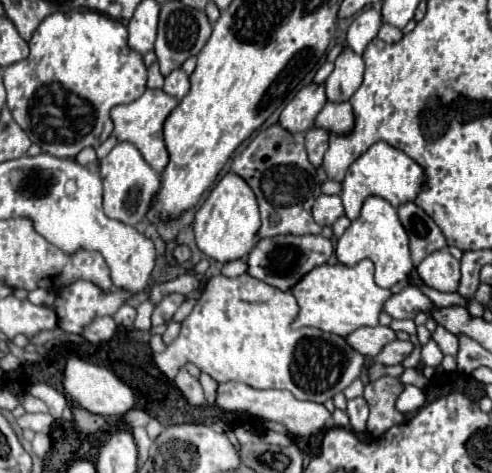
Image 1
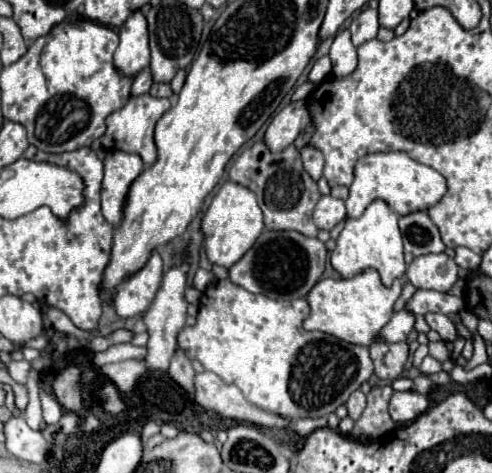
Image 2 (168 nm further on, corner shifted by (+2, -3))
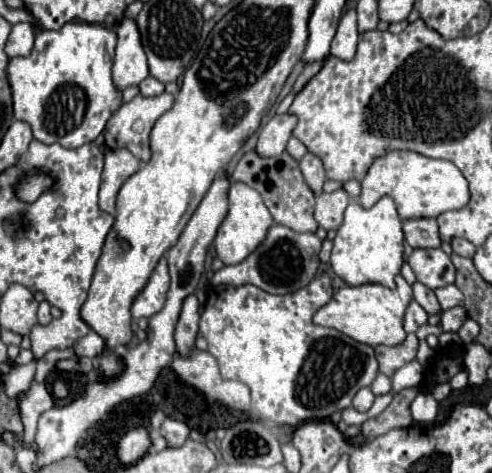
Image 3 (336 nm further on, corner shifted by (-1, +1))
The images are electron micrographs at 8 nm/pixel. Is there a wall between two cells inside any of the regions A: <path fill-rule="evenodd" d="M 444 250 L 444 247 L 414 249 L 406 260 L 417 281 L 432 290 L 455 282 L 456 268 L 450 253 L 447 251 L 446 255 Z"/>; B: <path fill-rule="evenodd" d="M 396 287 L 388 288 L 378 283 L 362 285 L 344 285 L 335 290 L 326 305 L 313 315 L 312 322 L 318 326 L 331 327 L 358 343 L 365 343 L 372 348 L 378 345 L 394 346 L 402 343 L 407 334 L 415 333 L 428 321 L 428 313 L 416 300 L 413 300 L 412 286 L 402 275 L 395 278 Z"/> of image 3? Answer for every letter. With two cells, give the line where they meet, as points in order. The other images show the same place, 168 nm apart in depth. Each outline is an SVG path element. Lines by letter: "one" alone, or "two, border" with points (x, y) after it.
A: one
B: two, border (412, 300), (405, 306), (402, 320), (402, 327), (406, 334)

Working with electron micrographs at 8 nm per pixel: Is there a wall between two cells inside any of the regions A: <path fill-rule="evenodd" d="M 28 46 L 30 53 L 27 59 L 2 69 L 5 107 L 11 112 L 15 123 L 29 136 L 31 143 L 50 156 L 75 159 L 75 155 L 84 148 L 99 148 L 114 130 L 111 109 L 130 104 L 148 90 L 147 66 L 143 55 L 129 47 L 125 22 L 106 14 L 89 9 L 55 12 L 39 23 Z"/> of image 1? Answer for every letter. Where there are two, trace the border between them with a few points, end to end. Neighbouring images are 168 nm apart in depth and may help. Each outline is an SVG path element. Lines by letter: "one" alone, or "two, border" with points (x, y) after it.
A: one

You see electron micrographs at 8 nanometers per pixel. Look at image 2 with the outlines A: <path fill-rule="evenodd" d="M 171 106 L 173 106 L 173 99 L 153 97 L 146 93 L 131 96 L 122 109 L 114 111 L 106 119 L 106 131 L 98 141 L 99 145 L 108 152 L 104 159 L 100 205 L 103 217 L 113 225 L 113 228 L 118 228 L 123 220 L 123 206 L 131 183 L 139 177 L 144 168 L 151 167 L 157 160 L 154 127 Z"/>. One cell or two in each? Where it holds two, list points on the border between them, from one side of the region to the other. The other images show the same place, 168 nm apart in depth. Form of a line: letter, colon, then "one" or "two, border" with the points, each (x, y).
A: two, border (108, 152), (112, 150), (134, 152), (141, 159), (144, 167)

